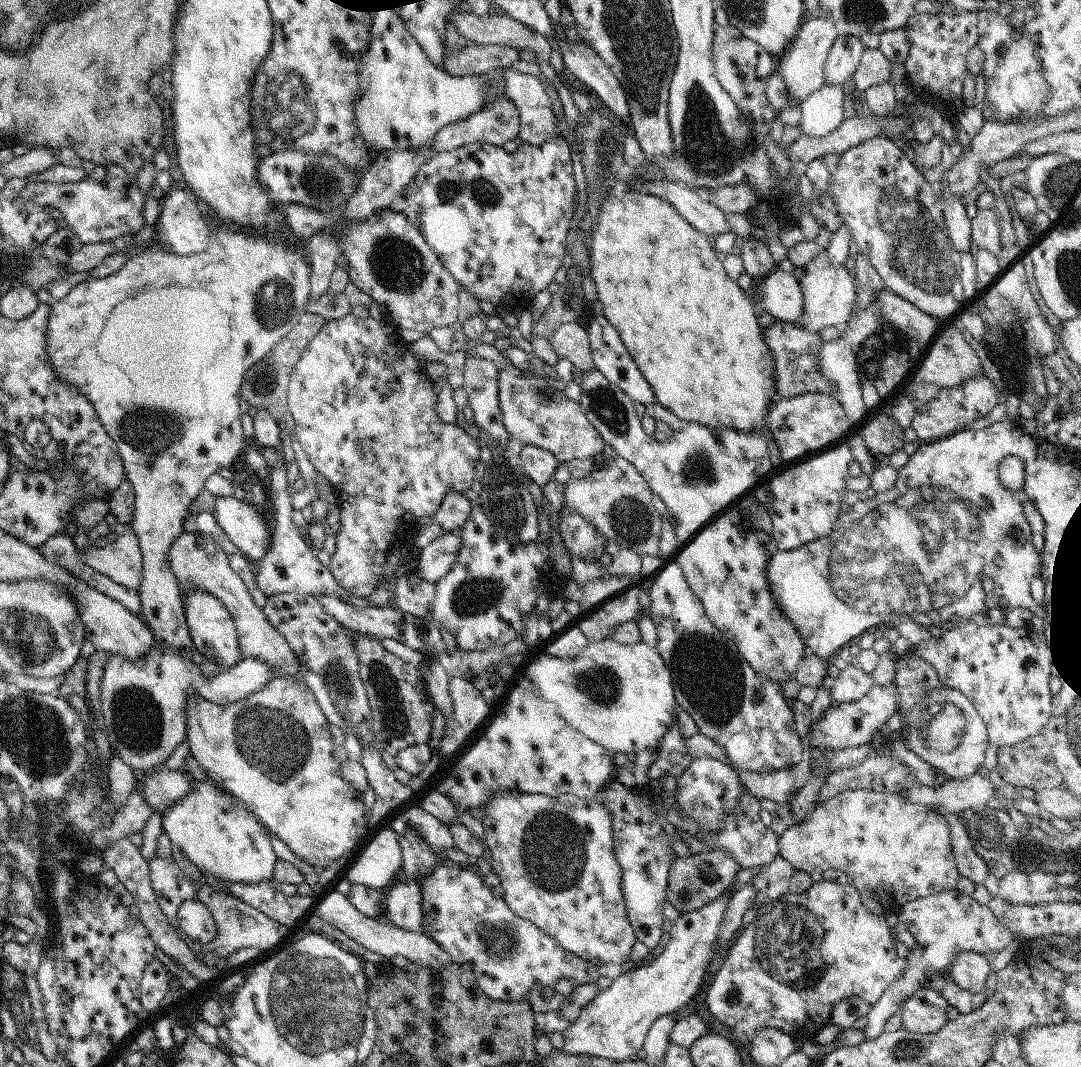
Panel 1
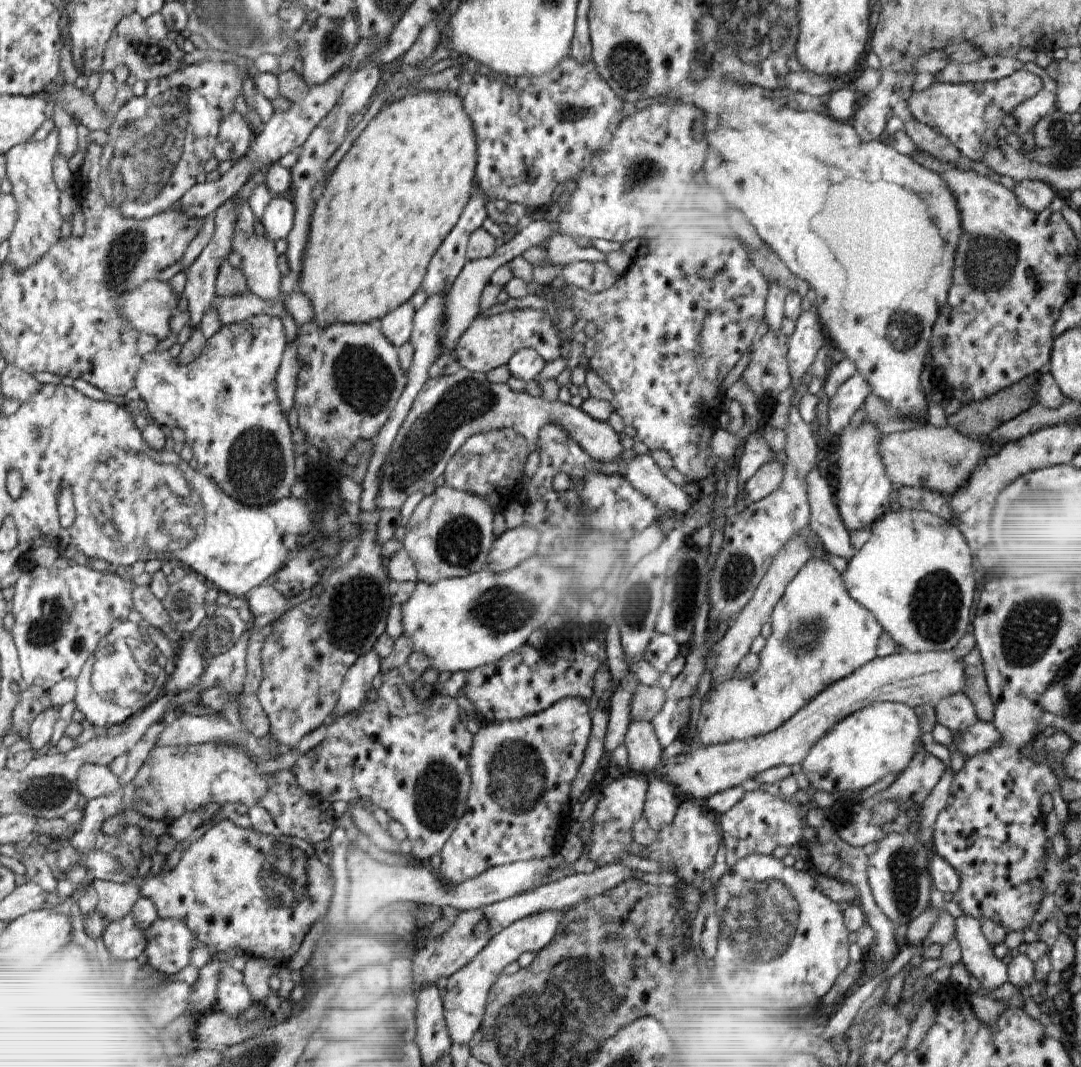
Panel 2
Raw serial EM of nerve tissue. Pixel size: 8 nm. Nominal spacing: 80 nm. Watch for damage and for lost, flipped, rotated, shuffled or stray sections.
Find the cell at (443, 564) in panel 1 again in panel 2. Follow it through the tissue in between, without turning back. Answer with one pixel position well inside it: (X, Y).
(450, 409)

